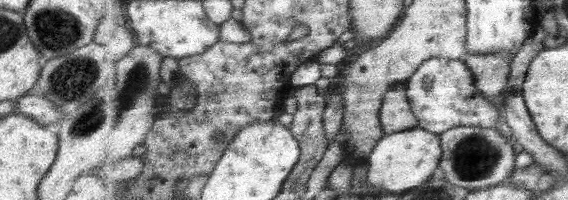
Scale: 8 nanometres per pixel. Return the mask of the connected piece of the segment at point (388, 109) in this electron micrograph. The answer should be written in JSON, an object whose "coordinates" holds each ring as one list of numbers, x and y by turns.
{"coordinates":[[409,82,398,84,386,93,381,119,386,135,420,126,420,120,409,99]]}

